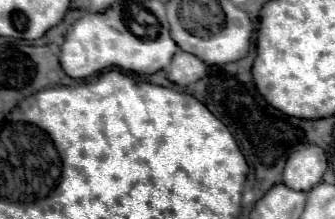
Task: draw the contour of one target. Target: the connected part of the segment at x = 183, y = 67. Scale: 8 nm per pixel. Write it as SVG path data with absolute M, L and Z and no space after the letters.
M177 51L173 55L167 79L171 83L185 87L203 79L205 75L207 75L207 65L201 59L195 59L195 55L187 55L185 51Z

